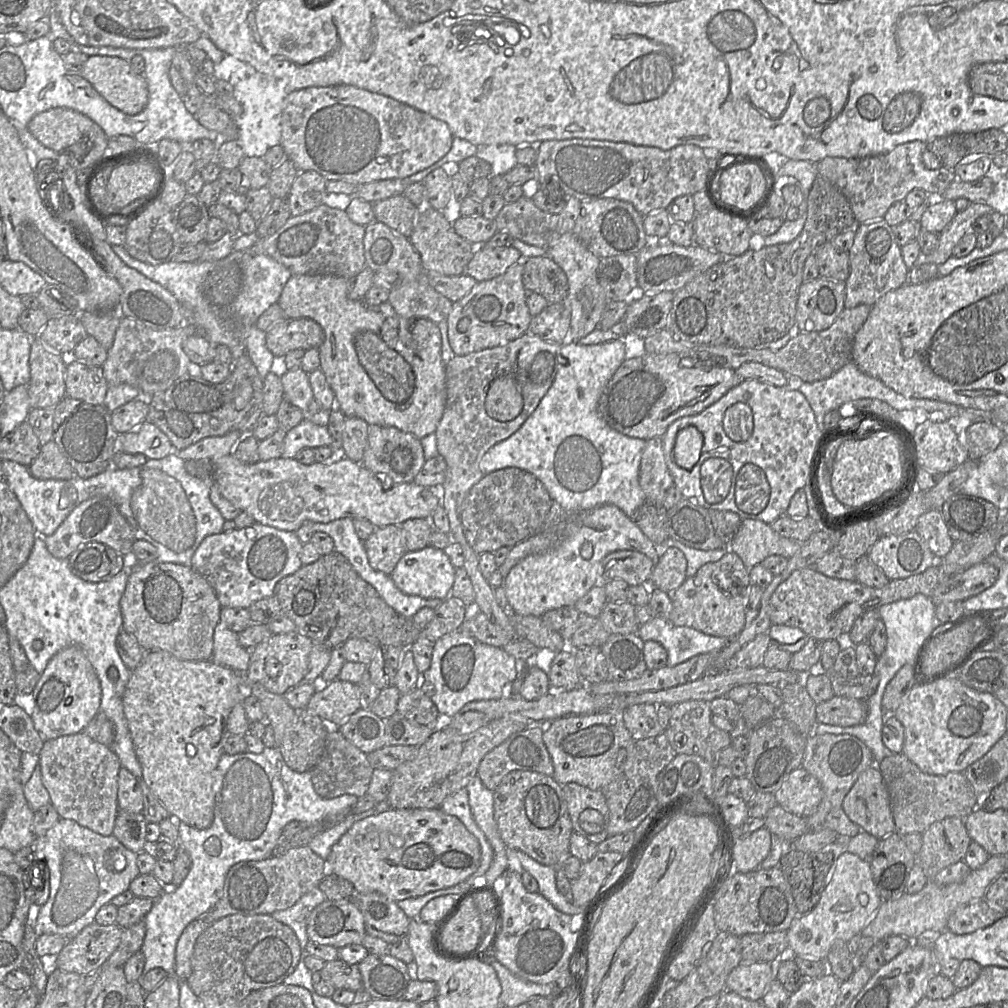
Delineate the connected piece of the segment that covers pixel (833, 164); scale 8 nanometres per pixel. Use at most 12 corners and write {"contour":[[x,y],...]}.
{"contour":[[926,143],[865,158],[825,157],[819,176],[857,224],[882,220],[913,189],[939,197],[953,169],[928,169]]}

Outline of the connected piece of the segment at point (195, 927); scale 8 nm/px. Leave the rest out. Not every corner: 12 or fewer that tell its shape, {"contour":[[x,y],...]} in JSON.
{"contour":[[193,920],[180,935],[176,977],[186,982],[197,938],[210,925]]}

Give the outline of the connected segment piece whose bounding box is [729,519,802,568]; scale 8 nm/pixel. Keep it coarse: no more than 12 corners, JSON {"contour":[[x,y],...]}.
{"contour":[[744,519],[729,550],[751,568],[770,555],[788,559],[801,544],[763,521]]}

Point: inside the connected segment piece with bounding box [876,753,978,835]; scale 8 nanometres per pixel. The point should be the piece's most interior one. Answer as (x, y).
(917, 800)

